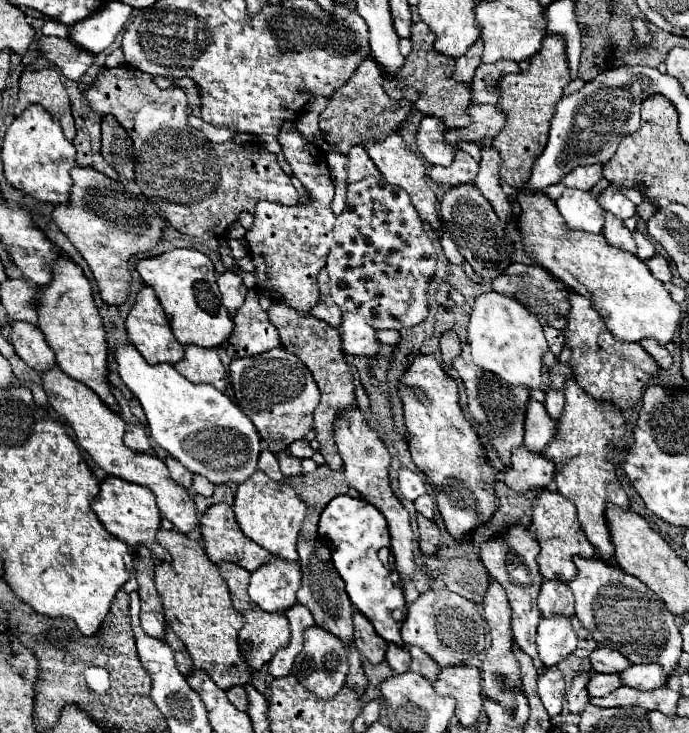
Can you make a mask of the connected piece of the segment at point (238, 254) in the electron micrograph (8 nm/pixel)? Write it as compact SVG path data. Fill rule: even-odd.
M240 239L240 241L228 241L228 247L230 247L230 251L232 251L234 261L240 261L242 257L248 255L248 245L246 245L242 239Z

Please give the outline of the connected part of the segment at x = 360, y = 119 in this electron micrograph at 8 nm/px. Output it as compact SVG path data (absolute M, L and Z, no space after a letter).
M366 59L358 73L344 87L336 89L330 97L328 107L320 113L320 133L322 139L334 145L340 153L348 153L350 147L362 145L366 139L382 139L384 135L396 131L402 123L402 109L394 109L394 101L390 101L382 89L382 71L374 59Z

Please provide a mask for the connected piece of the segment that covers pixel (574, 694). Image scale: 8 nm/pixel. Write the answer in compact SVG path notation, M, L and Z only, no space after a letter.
M576 673L576 675L574 675L572 687L570 687L568 695L566 695L570 713L582 713L582 709L584 709L586 703L590 701L588 681L590 681L590 673Z

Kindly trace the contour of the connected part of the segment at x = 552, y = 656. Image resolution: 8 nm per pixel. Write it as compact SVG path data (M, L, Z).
M542 617L536 633L538 655L546 667L558 665L576 649L576 631L570 617Z

